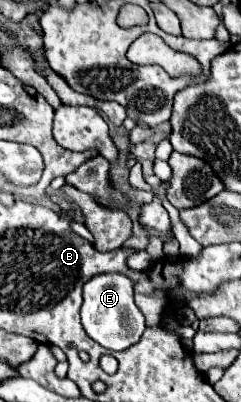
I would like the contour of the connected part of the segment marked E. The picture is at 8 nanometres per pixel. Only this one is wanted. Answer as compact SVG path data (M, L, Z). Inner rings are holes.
M106 273L96 275L84 285L84 305L82 305L82 325L86 333L110 351L124 351L138 343L144 331L144 315L134 303L132 281L126 275Z

